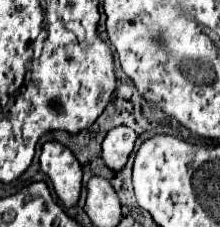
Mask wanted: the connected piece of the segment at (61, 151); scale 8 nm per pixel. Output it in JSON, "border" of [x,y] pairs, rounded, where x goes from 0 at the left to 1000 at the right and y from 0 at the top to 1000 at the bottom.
{"border":[[[209,626],[182,678],[182,740],[236,793],[282,899],[300,916],[345,907],[373,846],[373,740],[336,678],[273,626]]]}

